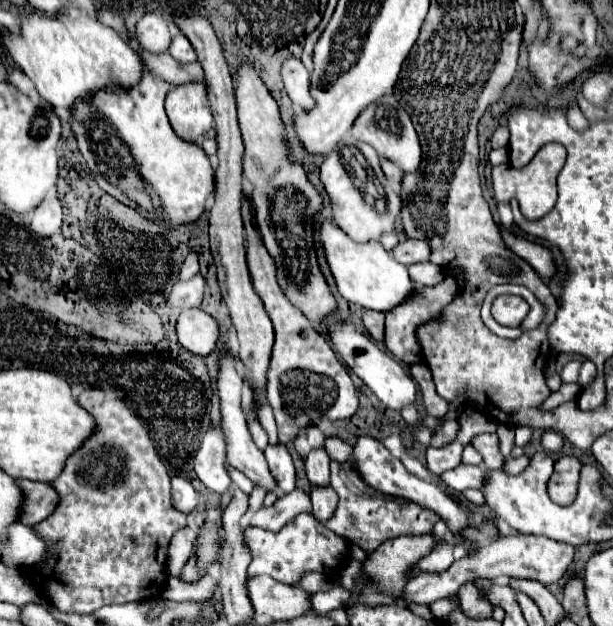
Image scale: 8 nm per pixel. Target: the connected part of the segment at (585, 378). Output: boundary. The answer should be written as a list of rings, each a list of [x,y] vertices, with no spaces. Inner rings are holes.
[[[583,361],[583,367],[581,367],[581,373],[579,373],[579,385],[581,387],[587,387],[589,383],[593,383],[593,379],[597,377],[597,367],[593,361]]]

